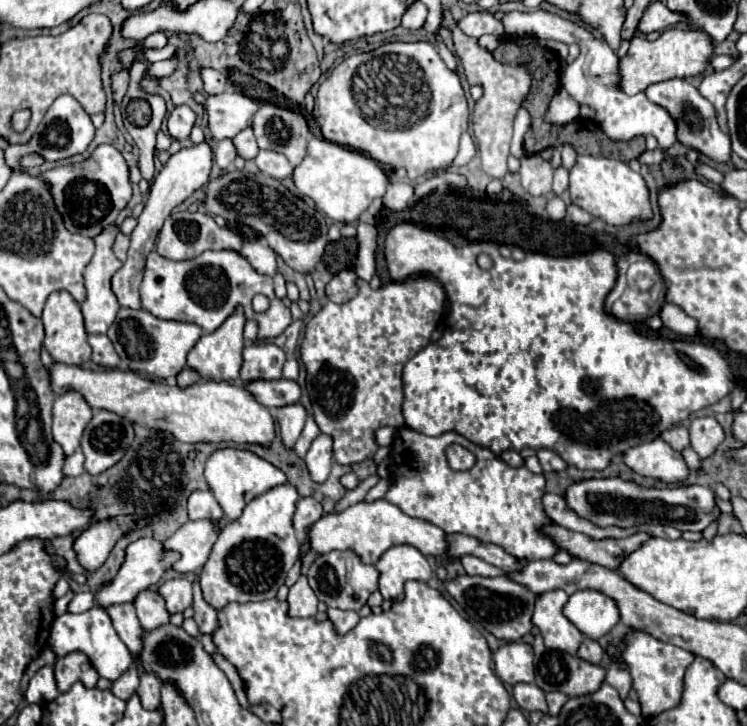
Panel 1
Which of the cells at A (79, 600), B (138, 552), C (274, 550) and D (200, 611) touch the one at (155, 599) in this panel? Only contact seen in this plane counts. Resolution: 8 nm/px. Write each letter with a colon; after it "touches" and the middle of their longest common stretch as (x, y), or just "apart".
A: apart
B: touches (138, 593)
C: apart
D: apart

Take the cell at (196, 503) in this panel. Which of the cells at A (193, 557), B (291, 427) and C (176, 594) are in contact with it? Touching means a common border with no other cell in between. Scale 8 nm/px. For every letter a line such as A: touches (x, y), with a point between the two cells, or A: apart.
A: touches (206, 518)
B: apart
C: apart

